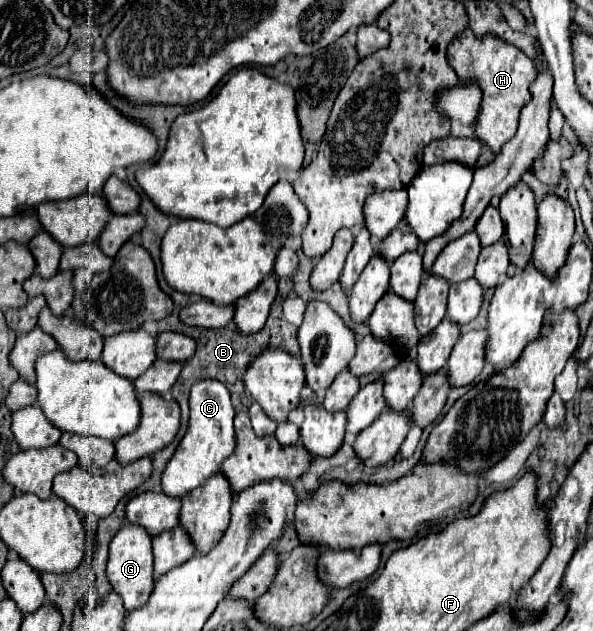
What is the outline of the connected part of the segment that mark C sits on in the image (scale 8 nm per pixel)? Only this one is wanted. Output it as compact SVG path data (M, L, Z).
M203 379L191 387L189 395L189 425L187 431L167 463L161 479L161 489L169 497L179 497L183 491L203 485L209 477L219 473L219 467L227 455L235 449L235 429L233 429L235 409L231 403L229 389L215 379Z

